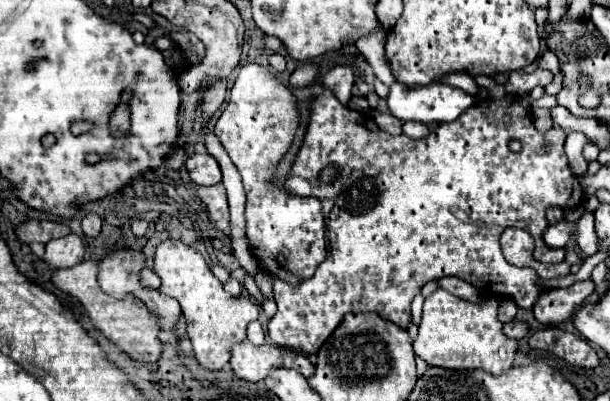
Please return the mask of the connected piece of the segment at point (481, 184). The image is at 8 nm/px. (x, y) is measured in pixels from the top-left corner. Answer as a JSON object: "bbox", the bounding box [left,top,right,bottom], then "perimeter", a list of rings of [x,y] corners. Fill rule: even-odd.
{"bbox":[267,89,585,353],"perimeter":[[[323,89],[323,93],[313,101],[313,107],[311,107],[311,121],[309,121],[309,127],[307,127],[307,133],[305,133],[305,141],[301,145],[301,151],[293,163],[293,171],[291,171],[291,177],[287,179],[285,187],[291,191],[291,193],[297,193],[297,195],[315,195],[315,197],[335,197],[335,205],[331,209],[331,221],[329,221],[329,255],[327,259],[319,265],[319,269],[315,271],[315,277],[311,277],[309,281],[303,281],[299,287],[293,287],[289,283],[281,283],[277,279],[273,279],[273,291],[275,291],[275,301],[277,301],[277,313],[271,317],[269,325],[267,325],[267,333],[271,337],[273,343],[277,345],[287,345],[287,347],[293,347],[293,349],[301,349],[305,353],[317,353],[321,349],[321,345],[327,341],[327,337],[337,329],[337,325],[341,323],[343,315],[347,313],[365,313],[365,311],[375,311],[379,313],[383,319],[407,329],[409,321],[411,321],[411,301],[413,297],[421,291],[421,287],[427,283],[427,281],[433,281],[433,279],[441,279],[441,277],[447,277],[447,275],[455,275],[455,277],[461,277],[463,281],[469,281],[471,285],[475,285],[477,289],[481,289],[483,293],[487,291],[487,295],[507,295],[507,297],[513,297],[517,301],[517,307],[525,307],[525,309],[531,309],[535,299],[539,297],[541,289],[535,285],[537,281],[537,273],[535,269],[531,267],[515,267],[515,265],[509,265],[501,253],[501,247],[499,247],[499,237],[501,233],[505,231],[505,227],[519,227],[519,229],[525,229],[529,231],[529,235],[534,239],[534,251],[533,257],[541,263],[561,263],[565,259],[565,251],[563,248],[551,249],[545,245],[543,241],[543,231],[547,229],[547,219],[545,219],[545,211],[549,207],[561,207],[561,209],[571,209],[571,207],[579,207],[583,205],[585,201],[585,193],[577,181],[577,177],[571,173],[571,167],[567,163],[567,155],[565,155],[565,149],[563,149],[563,143],[565,143],[565,131],[563,129],[557,129],[553,127],[551,131],[547,133],[539,133],[535,127],[533,127],[533,121],[531,121],[531,115],[529,111],[513,97],[513,95],[507,95],[505,99],[499,99],[499,101],[485,101],[485,103],[475,103],[471,105],[471,109],[467,109],[457,121],[451,121],[451,123],[441,123],[437,125],[425,139],[409,139],[407,135],[399,135],[399,137],[393,137],[385,131],[381,131],[373,117],[369,117],[367,113],[361,113],[361,111],[353,111],[349,109],[347,105],[341,105],[337,101],[337,97],[329,91],[329,89]],[[509,139],[519,139],[523,149],[519,153],[511,153],[509,149]],[[327,165],[333,165],[339,169],[339,177],[333,181],[333,183],[321,183],[319,175],[321,171],[327,167]]]}

